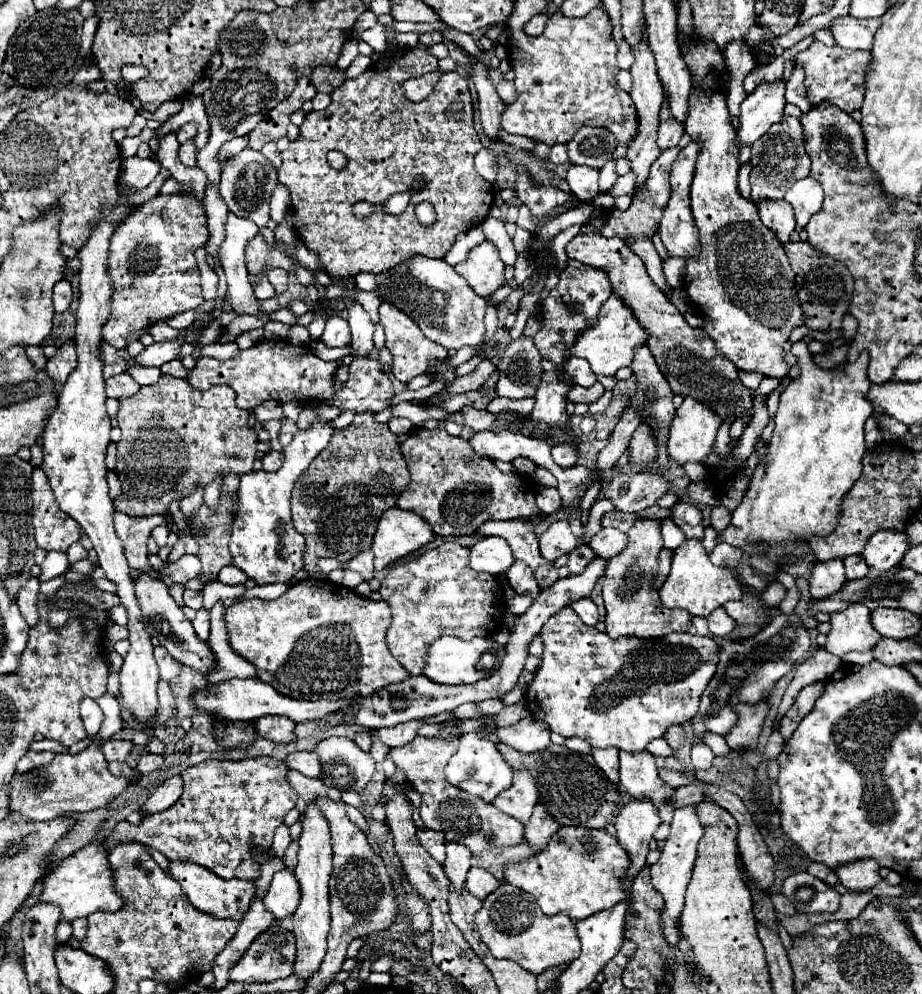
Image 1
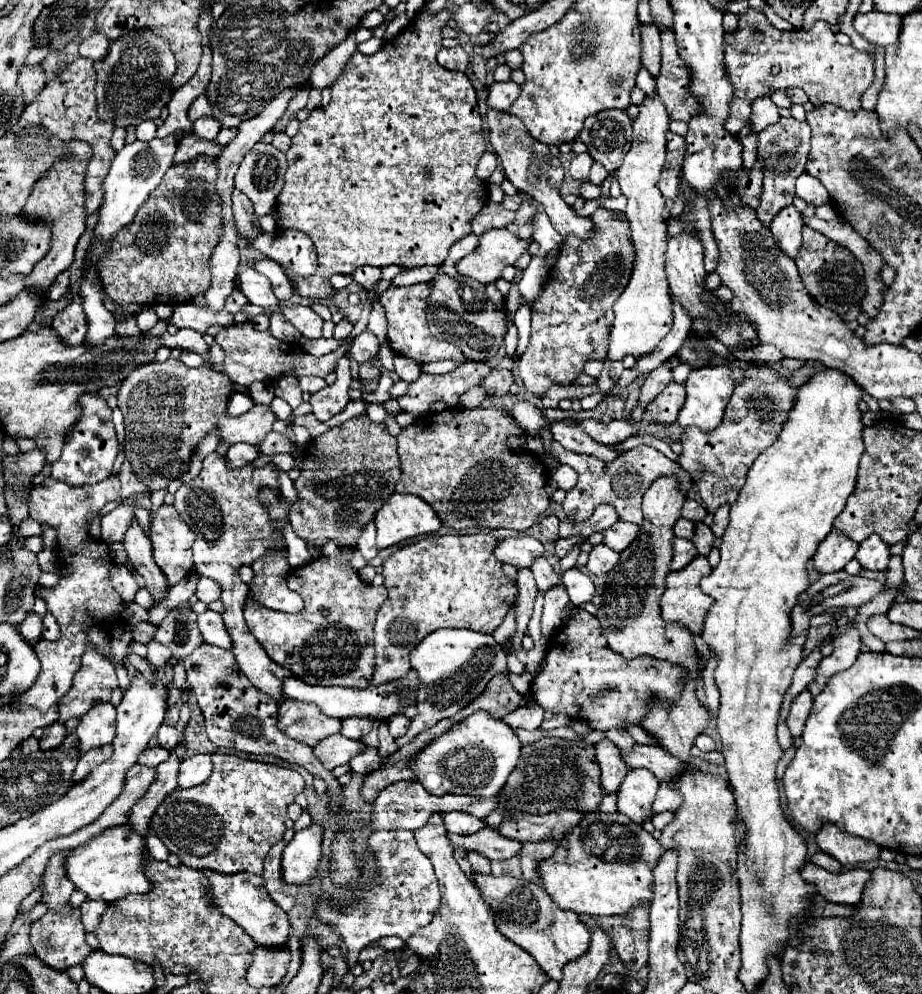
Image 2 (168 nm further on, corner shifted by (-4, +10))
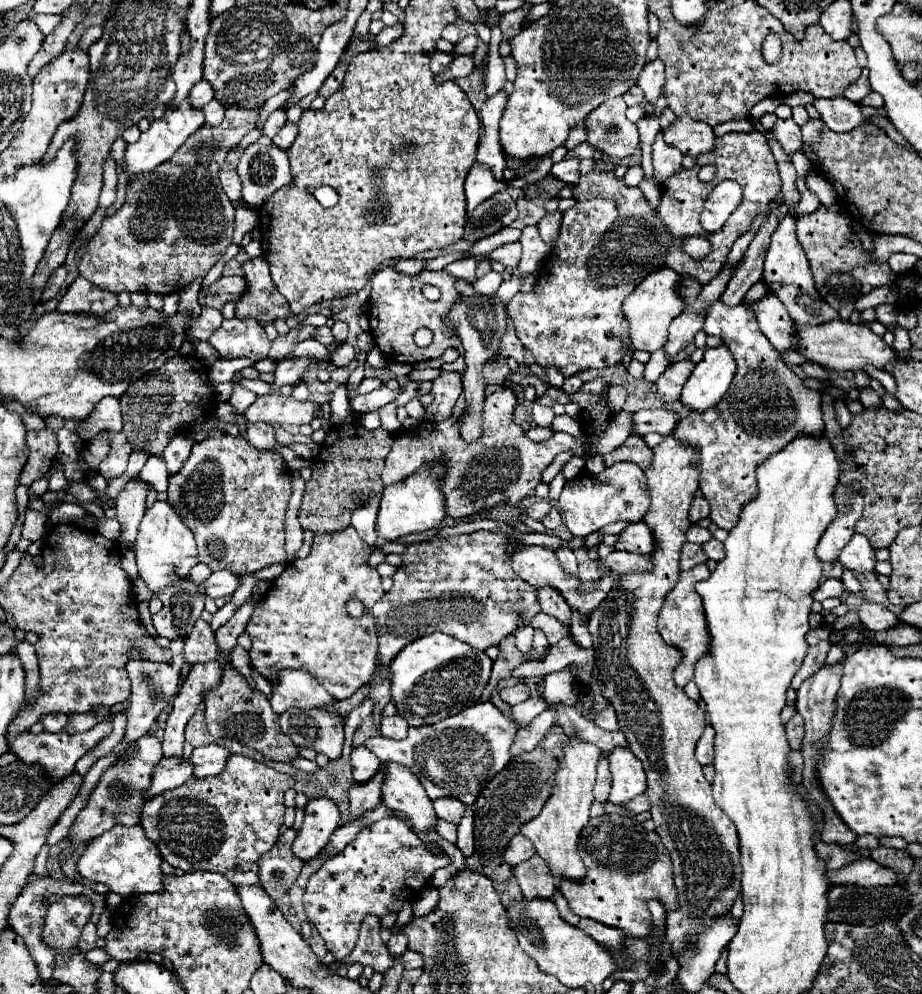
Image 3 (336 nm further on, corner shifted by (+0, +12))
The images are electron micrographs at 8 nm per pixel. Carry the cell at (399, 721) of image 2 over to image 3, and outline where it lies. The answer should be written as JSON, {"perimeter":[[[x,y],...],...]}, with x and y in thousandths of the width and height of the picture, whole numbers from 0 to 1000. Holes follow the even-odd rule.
{"perimeter":[[[434,719],[427,721],[416,721],[412,737],[421,743],[438,743],[443,739],[443,725]]]}

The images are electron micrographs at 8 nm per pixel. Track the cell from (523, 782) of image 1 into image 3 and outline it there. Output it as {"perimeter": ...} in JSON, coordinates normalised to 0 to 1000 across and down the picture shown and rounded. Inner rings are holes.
{"perimeter":[[[412,808],[410,814],[397,816],[393,822],[388,822],[388,824],[384,824],[382,828],[369,832],[369,834],[360,840],[358,848],[354,850],[354,856],[360,858],[360,860],[364,860],[364,858],[371,856],[395,832],[399,832],[401,828],[408,828],[408,826],[412,826],[412,824],[419,824],[419,822],[430,822],[430,818],[427,818],[423,812],[419,812],[416,808]]]}

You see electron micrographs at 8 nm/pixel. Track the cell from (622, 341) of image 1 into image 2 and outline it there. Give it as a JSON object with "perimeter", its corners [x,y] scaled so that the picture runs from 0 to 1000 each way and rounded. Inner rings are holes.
{"perimeter":[[[714,96],[701,98],[694,106],[694,114],[688,122],[688,142],[683,152],[677,158],[675,168],[668,172],[675,188],[675,196],[681,200],[679,216],[683,220],[683,230],[690,246],[690,263],[685,279],[679,287],[679,293],[666,305],[666,327],[662,331],[662,351],[659,361],[672,363],[679,357],[688,357],[690,361],[707,353],[716,341],[720,341],[729,329],[731,313],[729,301],[720,275],[720,255],[722,255],[722,222],[718,218],[720,198],[714,192],[714,180],[720,168],[722,158],[722,132],[727,118],[722,116],[722,108]]]}

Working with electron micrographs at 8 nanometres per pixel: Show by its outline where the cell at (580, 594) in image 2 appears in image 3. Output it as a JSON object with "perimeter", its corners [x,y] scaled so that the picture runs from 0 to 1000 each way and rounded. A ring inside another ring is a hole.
{"perimeter":[[[614,550],[603,552],[603,558],[605,558],[605,562],[610,566],[610,572],[614,576],[618,576],[618,578],[625,578],[627,576],[627,568],[625,568],[625,560],[623,560],[623,554],[620,552],[614,552]]]}

